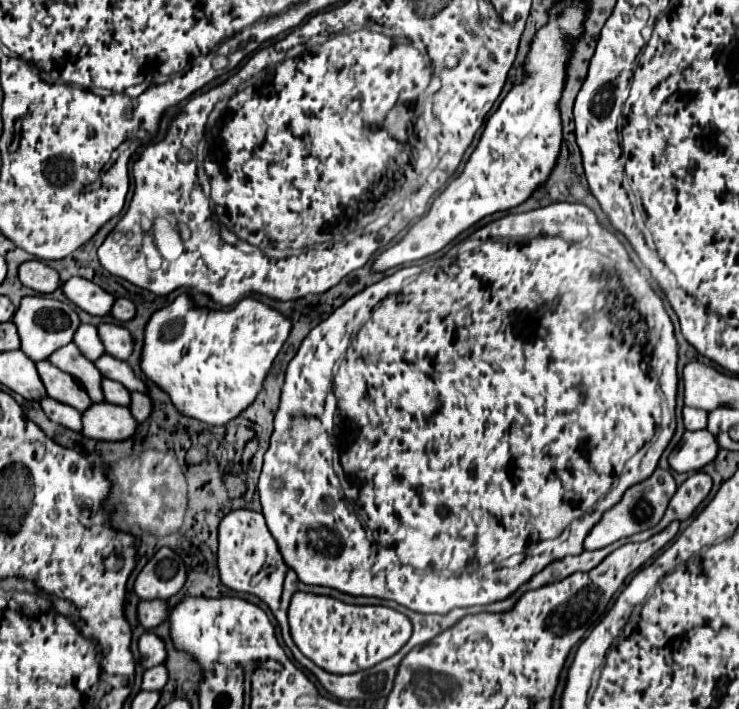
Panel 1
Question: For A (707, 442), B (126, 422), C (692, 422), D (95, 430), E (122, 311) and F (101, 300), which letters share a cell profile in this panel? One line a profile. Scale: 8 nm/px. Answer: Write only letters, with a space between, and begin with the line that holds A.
A
B D
C
E
F

